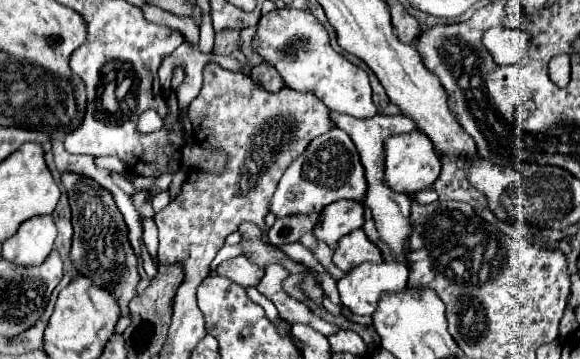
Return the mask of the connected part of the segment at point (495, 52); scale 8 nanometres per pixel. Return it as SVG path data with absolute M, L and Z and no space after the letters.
M489 28L483 36L483 44L491 52L497 64L519 62L529 48L529 30L509 30L509 28Z

